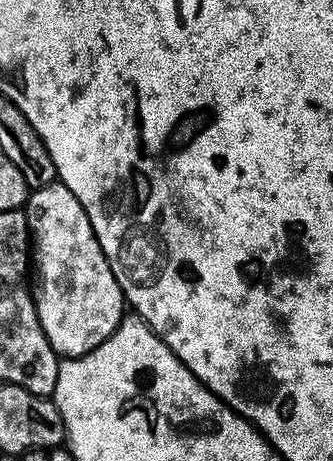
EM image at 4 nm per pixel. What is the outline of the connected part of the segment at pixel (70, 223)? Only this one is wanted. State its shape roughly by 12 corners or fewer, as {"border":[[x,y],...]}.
{"border":[[64,183],[22,210],[57,355],[116,332],[124,294]]}

